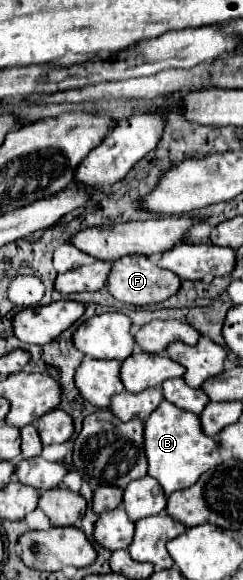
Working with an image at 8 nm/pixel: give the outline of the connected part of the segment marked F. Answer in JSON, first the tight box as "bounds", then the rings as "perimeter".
{"bounds":[106,254,180,306],"perimeter":[[[134,254],[134,256],[118,258],[112,262],[112,270],[106,280],[106,288],[108,288],[110,296],[114,296],[120,302],[126,302],[132,306],[148,306],[148,304],[164,302],[166,298],[176,294],[180,288],[180,278],[170,270],[154,266],[154,262],[150,258]]]}

